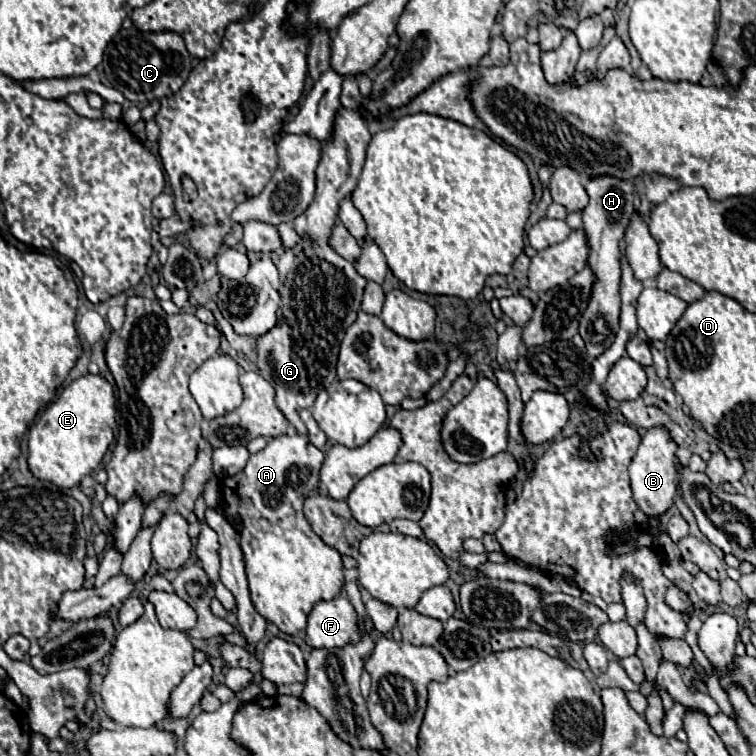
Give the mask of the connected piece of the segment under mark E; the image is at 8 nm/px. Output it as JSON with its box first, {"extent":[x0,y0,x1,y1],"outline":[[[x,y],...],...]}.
{"extent":[29,375,115,489],"outline":[[[83,375],[71,381],[57,401],[45,407],[37,423],[29,429],[29,469],[33,477],[51,481],[61,489],[79,485],[85,475],[101,463],[115,431],[113,387],[101,375]]]}

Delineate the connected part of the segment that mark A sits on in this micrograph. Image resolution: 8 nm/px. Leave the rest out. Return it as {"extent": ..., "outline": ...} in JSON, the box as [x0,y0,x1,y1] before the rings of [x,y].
{"extent":[221,435,345,635],"outline":[[[281,435],[271,439],[263,451],[251,455],[241,473],[221,481],[223,507],[231,517],[241,515],[243,519],[241,549],[245,557],[251,601],[261,617],[277,625],[277,629],[287,635],[303,635],[303,629],[307,629],[307,613],[311,613],[315,601],[331,601],[331,597],[337,597],[343,591],[345,567],[341,563],[341,555],[335,549],[327,547],[311,531],[311,525],[301,513],[303,499],[319,493],[317,483],[323,459],[323,451],[317,449],[307,435]]]}

